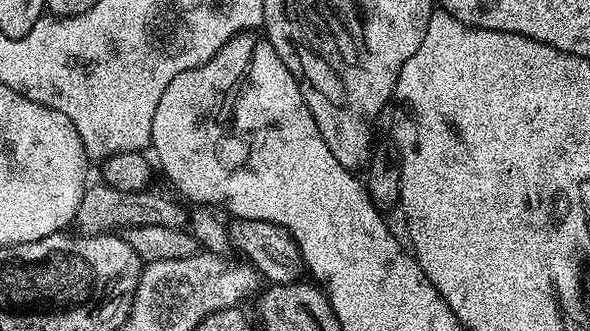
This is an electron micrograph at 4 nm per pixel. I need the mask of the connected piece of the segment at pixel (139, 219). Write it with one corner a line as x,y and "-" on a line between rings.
103,182
94,184
85,187
82,202
78,206
74,221
75,227
80,227
77,229
85,236
112,234
120,228
120,230
127,230
138,226
150,226
151,224
166,226
167,228
184,228
189,223
188,212
183,208
185,205
179,199
176,201
171,200
168,196
155,196
152,190
119,192

